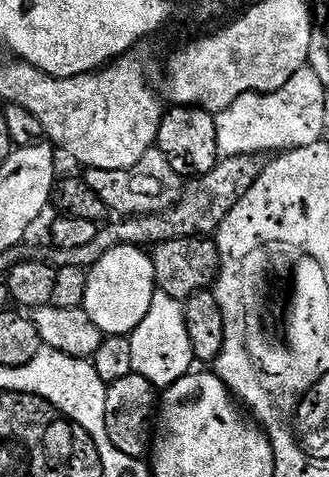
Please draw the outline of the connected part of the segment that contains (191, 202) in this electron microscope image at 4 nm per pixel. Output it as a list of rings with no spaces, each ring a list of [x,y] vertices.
[[[260,154],[237,155],[236,157],[223,157],[218,165],[213,167],[203,177],[188,180],[183,187],[183,194],[169,207],[160,213],[141,213],[138,217],[123,217],[115,219],[112,225],[104,224],[97,231],[97,236],[89,244],[82,247],[65,247],[56,249],[47,247],[41,253],[42,260],[48,261],[56,269],[61,267],[81,267],[90,270],[91,266],[97,264],[101,255],[113,251],[113,247],[122,245],[138,245],[140,247],[154,247],[172,241],[173,239],[185,239],[186,237],[210,238],[218,233],[225,215],[237,207],[237,203],[257,183],[261,175],[264,158]]]

